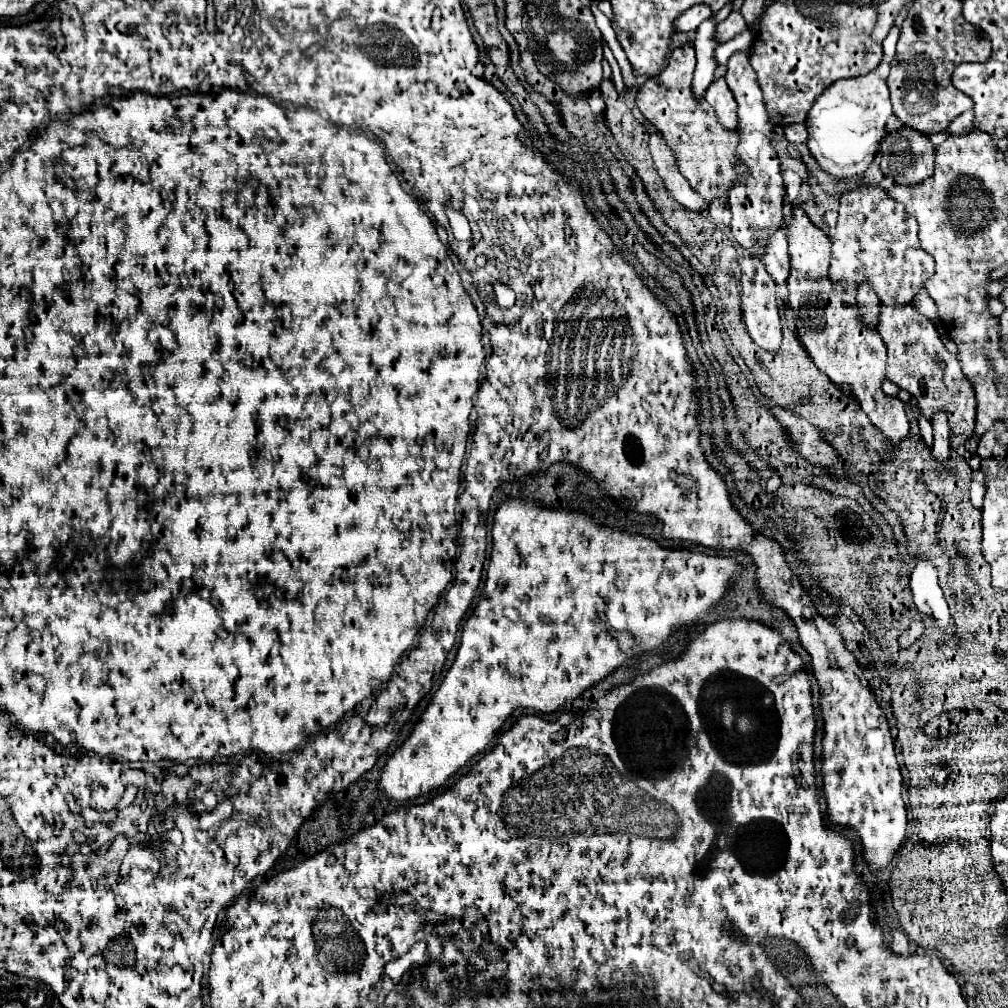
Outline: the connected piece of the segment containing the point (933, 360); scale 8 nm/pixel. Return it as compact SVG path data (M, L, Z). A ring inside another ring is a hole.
M881 304L879 336L887 346L885 378L907 390L931 422L937 412L945 412L951 428L951 450L959 450L975 430L975 390L959 368L959 360L947 352L937 328L915 308L887 308Z

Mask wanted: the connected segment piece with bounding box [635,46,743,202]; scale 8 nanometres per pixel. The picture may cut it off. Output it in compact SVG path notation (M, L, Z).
M691 46L677 48L669 60L669 66L659 74L649 78L635 94L635 104L639 106L641 114L655 124L665 140L667 146L675 154L675 164L679 172L687 178L689 186L707 202L723 198L729 188L731 180L737 174L743 174L743 168L735 162L735 148L739 142L739 132L725 132L725 128L717 122L713 108L701 100L697 102L691 92L691 78L695 72L695 50Z

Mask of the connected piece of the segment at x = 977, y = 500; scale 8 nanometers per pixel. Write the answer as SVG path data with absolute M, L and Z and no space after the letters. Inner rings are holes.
M981 470L973 472L973 480L971 480L971 486L969 486L969 498L971 498L971 504L981 510L983 508L983 494L985 494L985 476Z

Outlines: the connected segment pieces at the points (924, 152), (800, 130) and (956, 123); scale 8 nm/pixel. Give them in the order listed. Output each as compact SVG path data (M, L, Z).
M899 128L883 138L881 144L881 172L891 176L895 184L913 186L931 178L935 150L929 138L911 132L911 128Z
M789 124L789 126L785 126L785 138L791 144L803 144L803 142L807 142L805 124Z
M973 110L969 112L963 112L961 116L957 116L949 128L947 128L947 134L949 136L961 136L961 134L969 134L973 130Z

